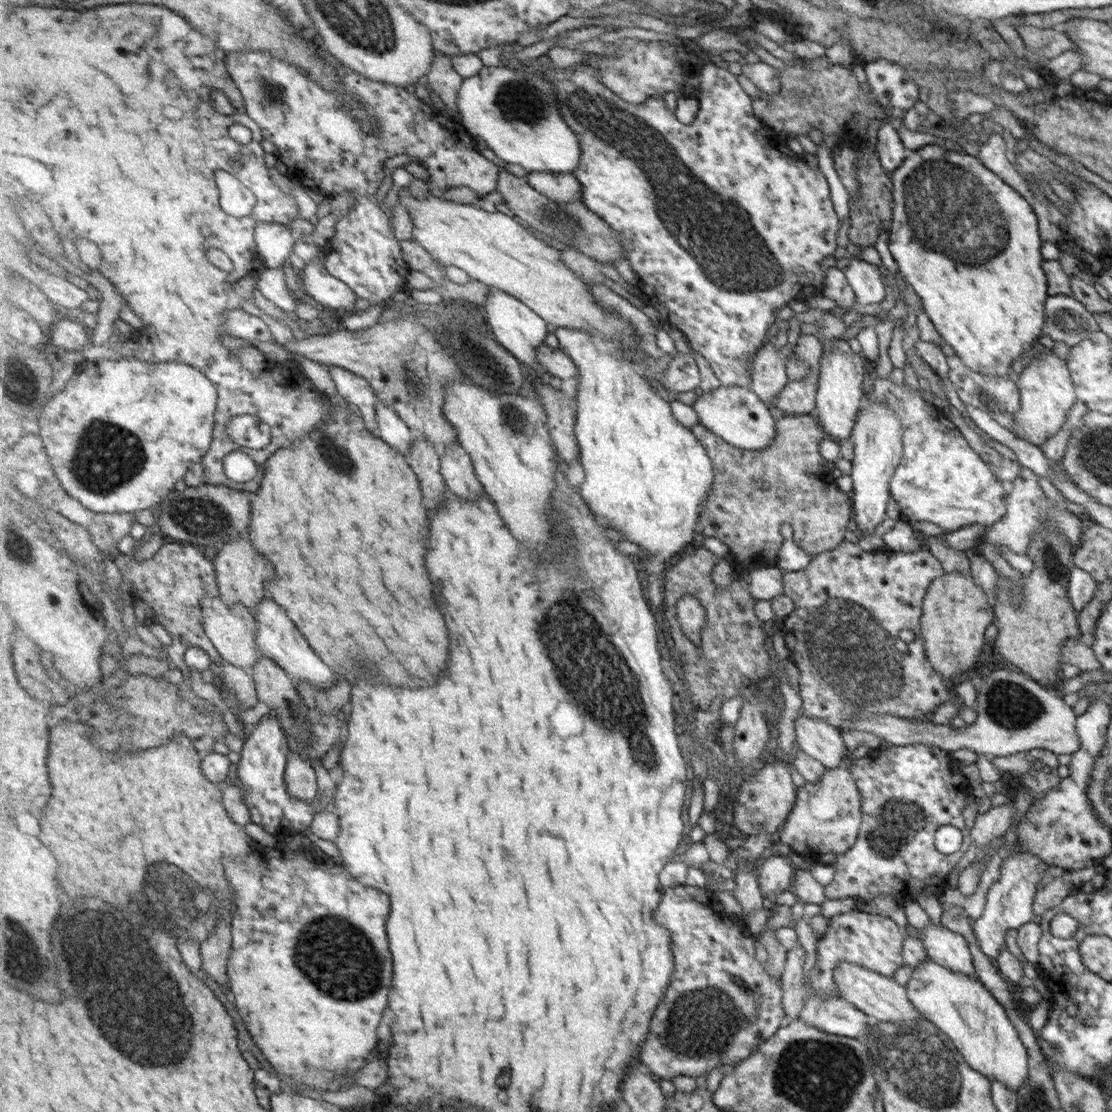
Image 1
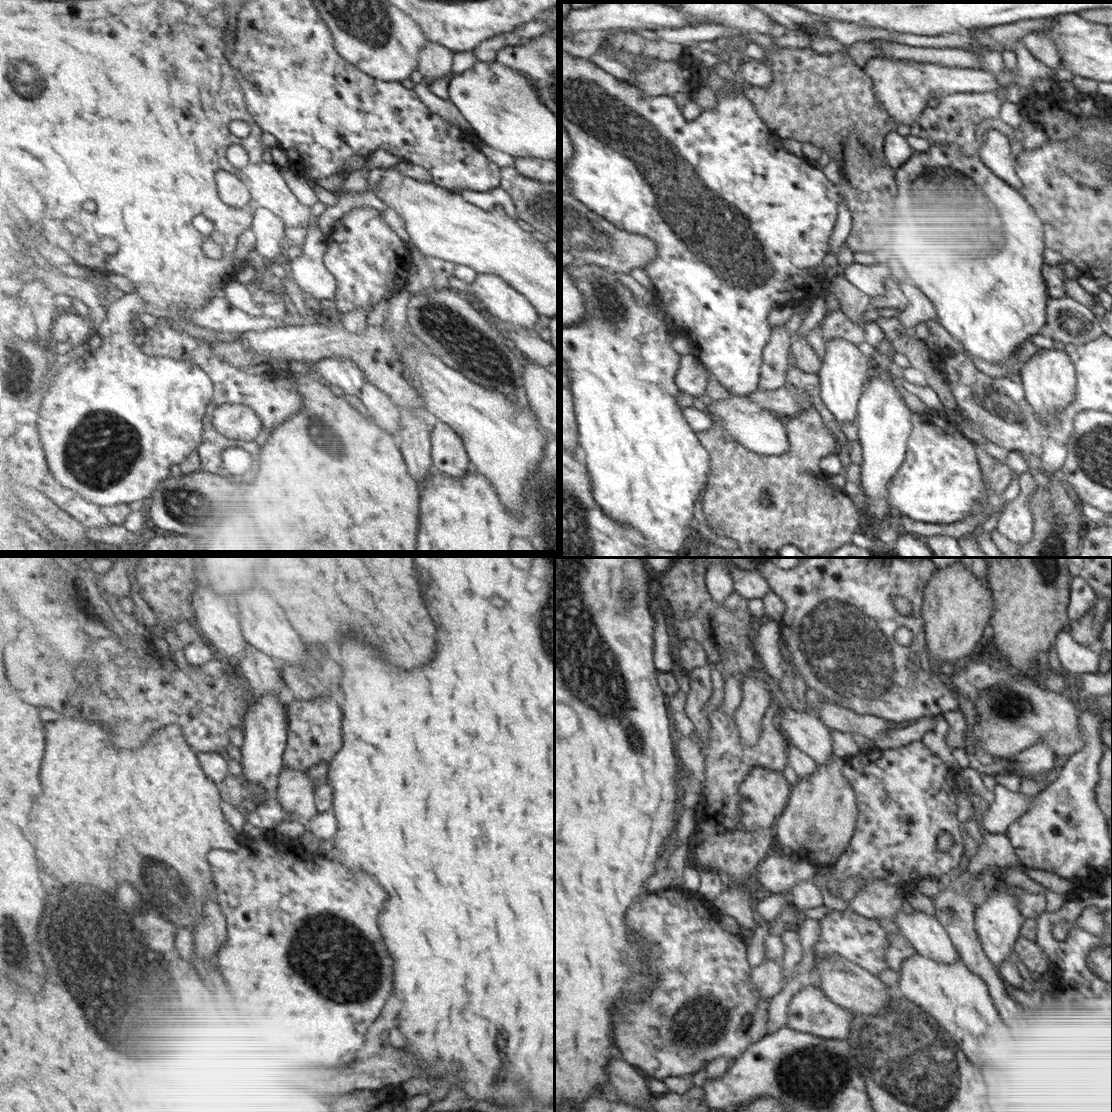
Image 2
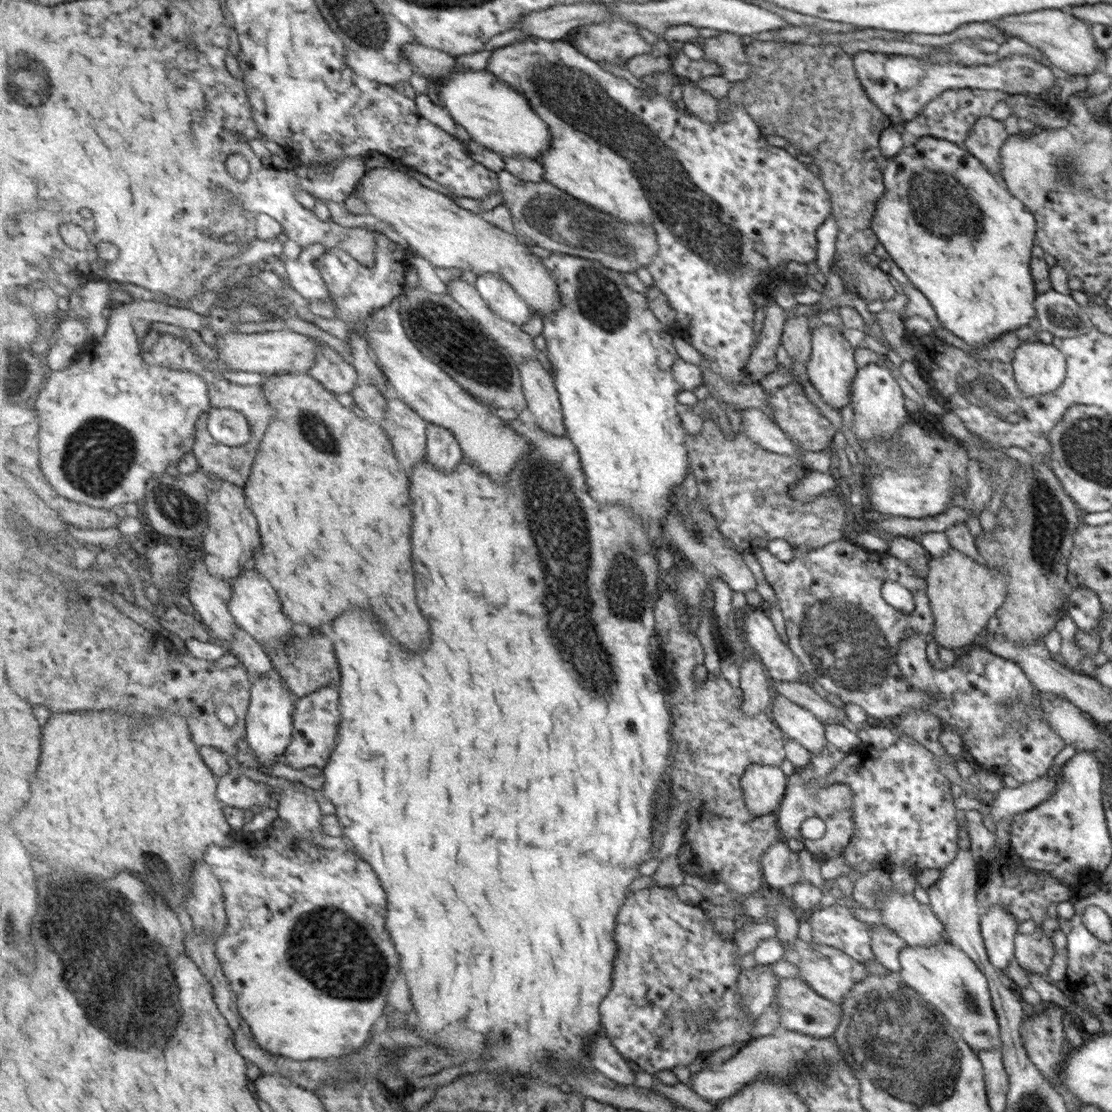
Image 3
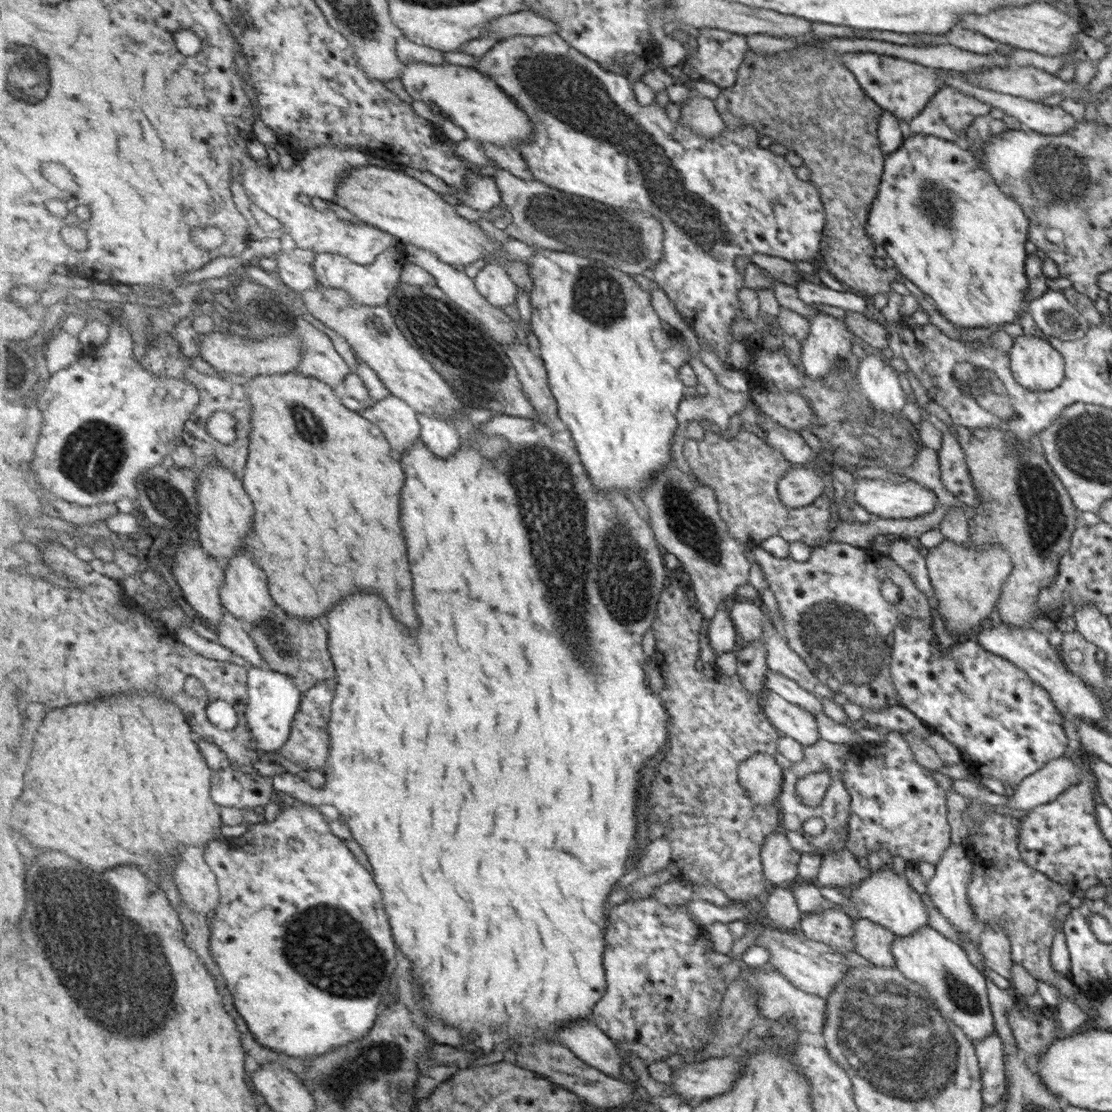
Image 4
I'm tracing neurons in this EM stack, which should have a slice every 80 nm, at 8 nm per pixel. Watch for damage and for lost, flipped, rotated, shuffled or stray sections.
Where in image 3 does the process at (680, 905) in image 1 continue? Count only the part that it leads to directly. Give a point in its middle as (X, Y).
(674, 997)

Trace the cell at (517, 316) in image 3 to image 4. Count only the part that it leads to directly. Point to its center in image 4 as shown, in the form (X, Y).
(493, 281)

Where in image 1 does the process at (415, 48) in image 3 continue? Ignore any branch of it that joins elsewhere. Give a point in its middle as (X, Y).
(446, 81)

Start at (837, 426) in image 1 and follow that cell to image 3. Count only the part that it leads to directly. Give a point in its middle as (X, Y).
(831, 364)

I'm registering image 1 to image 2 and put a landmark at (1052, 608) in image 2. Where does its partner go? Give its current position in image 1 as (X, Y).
(1054, 605)

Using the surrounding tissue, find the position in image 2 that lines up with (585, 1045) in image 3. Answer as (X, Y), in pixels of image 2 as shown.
(583, 1048)

